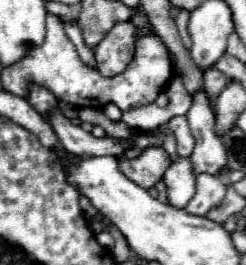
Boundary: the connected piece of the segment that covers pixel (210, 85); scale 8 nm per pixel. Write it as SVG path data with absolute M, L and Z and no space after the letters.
M208 70L208 72L204 72L204 86L206 86L206 90L216 98L222 90L224 90L224 86L230 82L230 78L226 76L226 74L222 74L220 70Z

